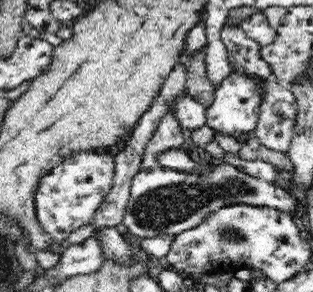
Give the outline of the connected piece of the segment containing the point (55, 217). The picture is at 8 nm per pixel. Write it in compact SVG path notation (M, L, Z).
M113 152L70 154L39 183L35 192L36 217L53 240L63 241L71 232L92 225L94 214L111 190L115 174Z

